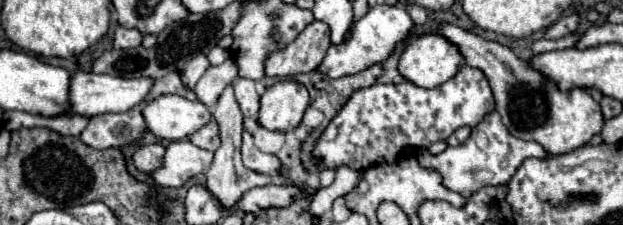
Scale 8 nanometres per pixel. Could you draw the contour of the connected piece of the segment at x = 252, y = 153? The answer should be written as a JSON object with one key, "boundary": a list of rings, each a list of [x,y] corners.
{"boundary":[[[244,132],[244,142],[242,142],[242,164],[254,172],[268,174],[268,176],[278,176],[282,168],[278,156],[258,150],[254,138],[248,132]]]}

